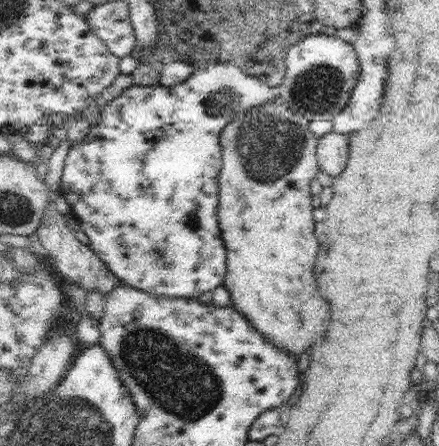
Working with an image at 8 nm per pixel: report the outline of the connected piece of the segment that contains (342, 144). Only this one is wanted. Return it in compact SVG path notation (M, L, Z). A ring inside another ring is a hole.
M335 130L321 137L319 159L321 169L333 179L340 177L348 167L351 156L351 135Z

